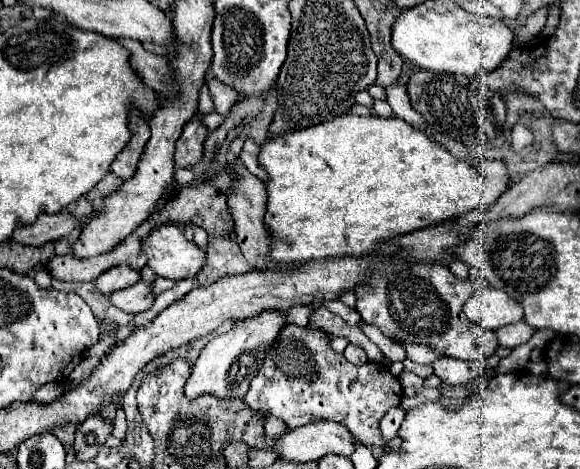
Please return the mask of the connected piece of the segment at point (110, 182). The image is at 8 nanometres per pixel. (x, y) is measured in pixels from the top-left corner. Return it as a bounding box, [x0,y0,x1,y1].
[87,172,123,200]

